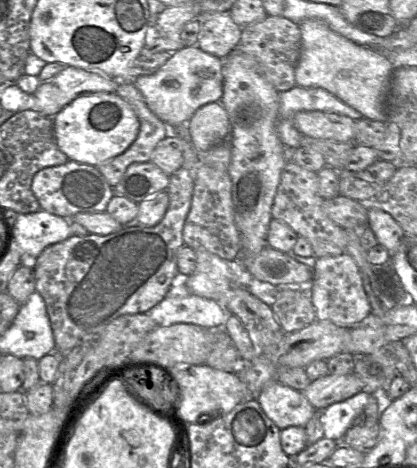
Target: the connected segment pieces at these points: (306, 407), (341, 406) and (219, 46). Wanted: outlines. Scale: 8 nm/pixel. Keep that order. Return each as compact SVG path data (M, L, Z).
M277 381L266 385L256 395L256 400L280 430L290 426L305 427L316 411L302 392Z
M361 391L344 401L319 410L324 437L340 442L354 421L362 415L371 397L371 394Z
M218 12L200 15L201 31L197 47L202 51L225 59L239 44L242 27L231 18L230 13Z

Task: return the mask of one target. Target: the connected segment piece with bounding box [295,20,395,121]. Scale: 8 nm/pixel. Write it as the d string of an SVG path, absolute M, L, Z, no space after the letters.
M306 20L298 25L302 35L302 53L295 69L296 85L304 88L323 88L359 111L364 118L387 121L386 102L395 69L390 59L335 33L322 21Z

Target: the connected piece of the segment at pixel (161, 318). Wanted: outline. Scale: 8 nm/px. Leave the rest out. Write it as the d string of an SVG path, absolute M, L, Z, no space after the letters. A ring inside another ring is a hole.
M178 283L146 314L157 326L186 323L204 328L224 328L228 316L217 301L190 294L187 288L180 287Z

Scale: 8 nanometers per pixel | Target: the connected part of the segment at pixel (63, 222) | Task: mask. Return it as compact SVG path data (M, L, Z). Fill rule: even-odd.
M44 210L19 214L12 227L14 241L28 260L35 260L40 253L53 244L71 237L69 219Z

